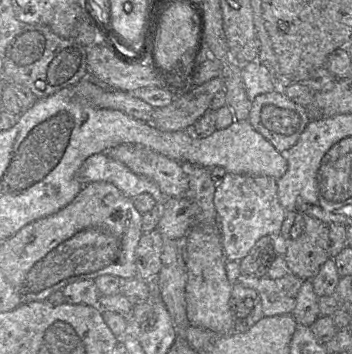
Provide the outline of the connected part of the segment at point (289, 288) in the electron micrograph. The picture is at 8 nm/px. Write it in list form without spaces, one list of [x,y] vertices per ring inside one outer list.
[[[290,272],[279,279],[240,275],[237,282],[258,292],[264,316],[271,317],[292,314],[303,280]]]

